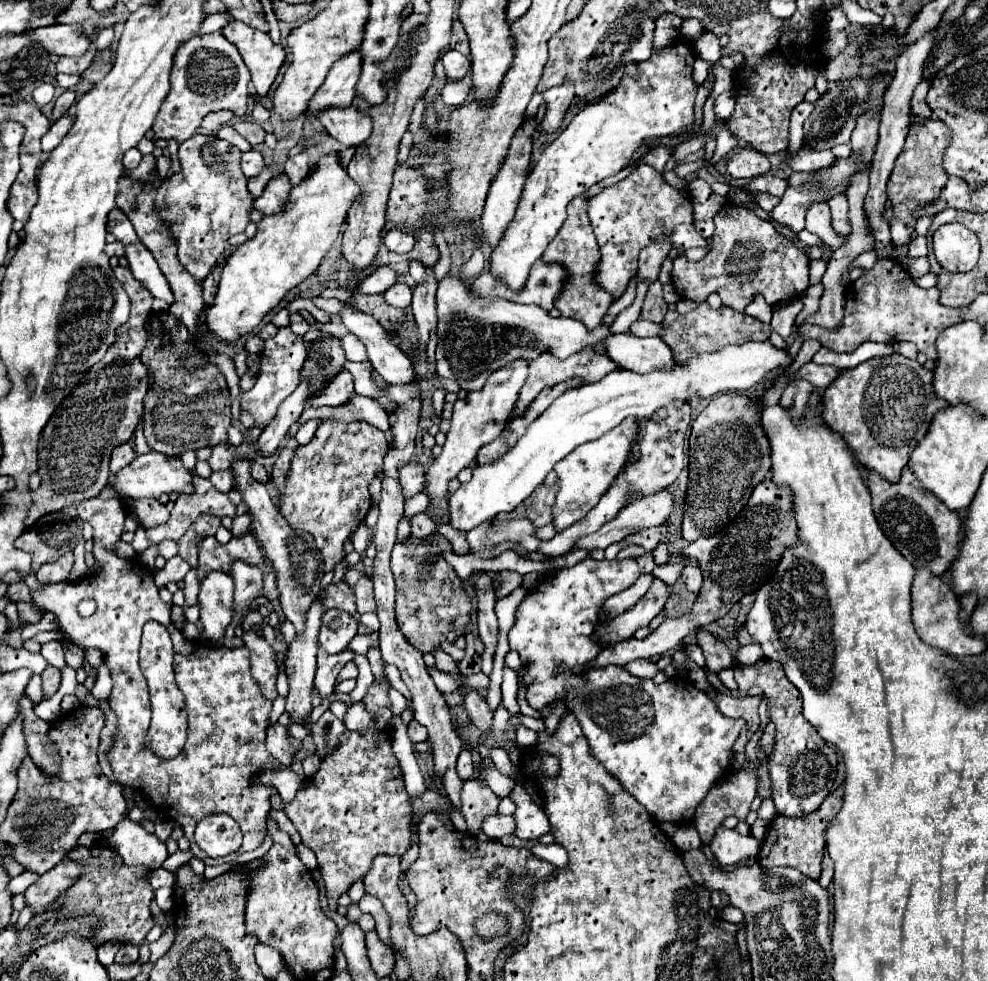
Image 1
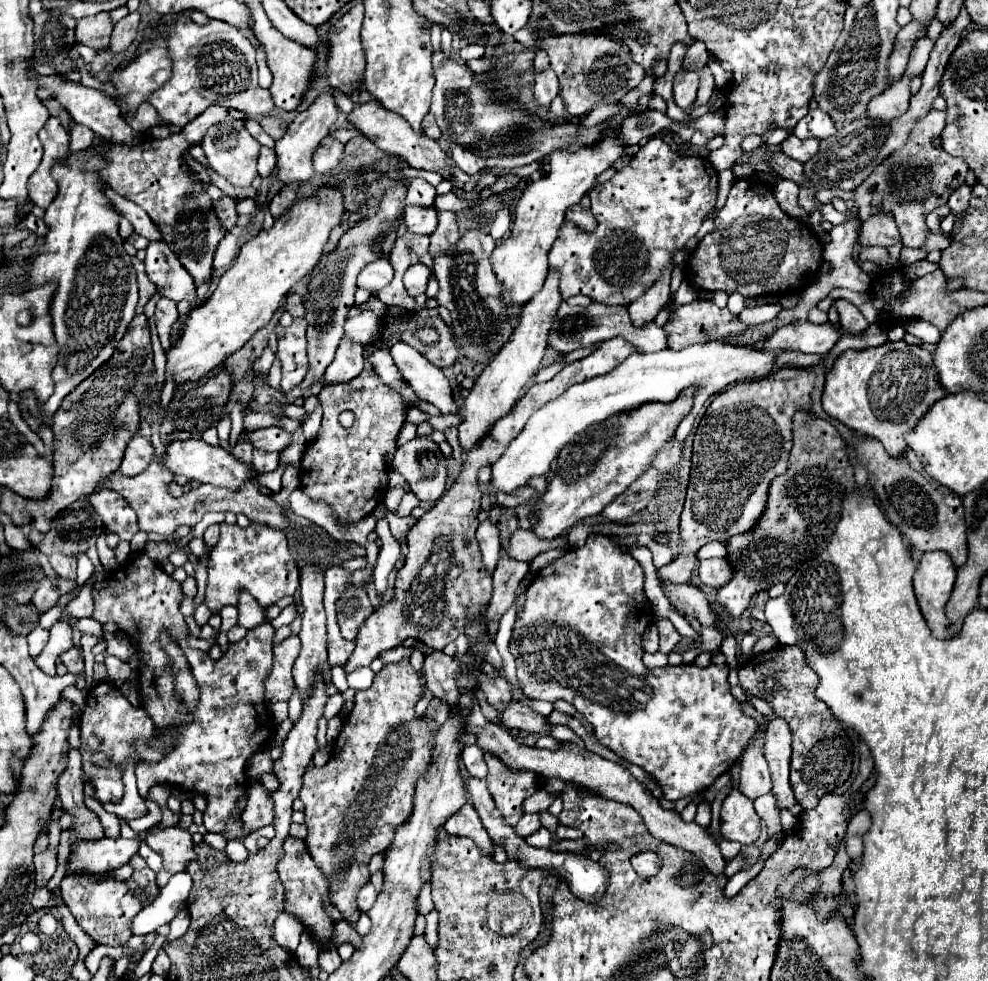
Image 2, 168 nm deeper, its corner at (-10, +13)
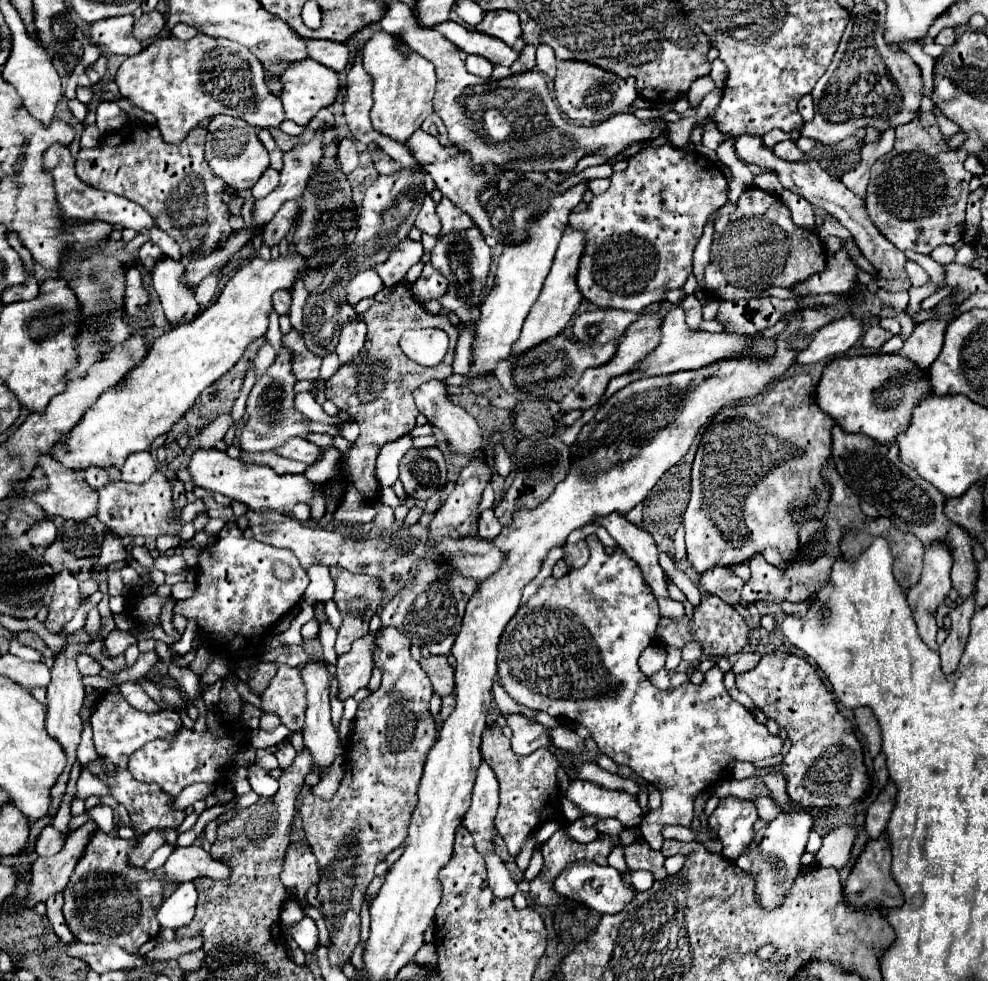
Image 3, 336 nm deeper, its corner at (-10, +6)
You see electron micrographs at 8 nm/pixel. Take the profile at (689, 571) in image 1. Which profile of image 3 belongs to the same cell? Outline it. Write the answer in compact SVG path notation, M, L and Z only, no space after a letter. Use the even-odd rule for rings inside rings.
M714 566L708 572L702 574L700 584L706 592L722 598L730 606L738 606L742 598L742 586L744 582L734 574L728 566Z

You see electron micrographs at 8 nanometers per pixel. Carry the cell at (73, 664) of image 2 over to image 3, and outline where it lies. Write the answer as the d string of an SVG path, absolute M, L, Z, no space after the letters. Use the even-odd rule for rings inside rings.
M80 654L80 656L78 656L78 670L80 670L84 676L96 676L96 674L100 674L102 666L100 666L100 662L98 662L94 656Z

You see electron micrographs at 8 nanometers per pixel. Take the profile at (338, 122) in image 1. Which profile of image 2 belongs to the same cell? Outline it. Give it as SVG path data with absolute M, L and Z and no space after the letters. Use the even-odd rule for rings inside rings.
M368 101L362 105L356 105L350 113L348 113L348 121L366 137L370 139L376 147L380 147L382 151L390 153L390 155L398 155L402 157L410 167L414 169L426 169L426 171L436 171L440 173L444 179L450 179L450 165L452 159L446 155L446 151L430 137L426 135L418 135L410 129L410 125L398 115L398 113L390 113L388 109L382 109L382 105L378 105L376 101Z

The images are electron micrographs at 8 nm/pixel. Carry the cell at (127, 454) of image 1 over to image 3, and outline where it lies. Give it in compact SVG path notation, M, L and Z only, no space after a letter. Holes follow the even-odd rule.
M148 450L134 452L128 456L124 468L122 468L122 482L134 482L144 484L154 472L158 470L156 460L150 456Z

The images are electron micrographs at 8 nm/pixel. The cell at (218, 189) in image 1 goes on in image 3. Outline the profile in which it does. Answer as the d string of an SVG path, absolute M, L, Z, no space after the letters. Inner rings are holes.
M218 114L210 120L206 136L206 162L216 176L220 176L228 186L236 190L252 188L260 180L262 172L270 166L268 150L258 140L258 130L244 120L226 114Z

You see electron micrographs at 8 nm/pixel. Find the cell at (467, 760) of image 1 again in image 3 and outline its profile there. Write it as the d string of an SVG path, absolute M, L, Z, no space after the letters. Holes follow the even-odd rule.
M482 762L478 768L476 784L472 790L472 804L470 812L466 812L462 826L468 828L468 832L474 836L474 846L480 854L494 852L494 840L496 840L496 828L494 828L494 816L498 810L498 780L492 772L492 768Z

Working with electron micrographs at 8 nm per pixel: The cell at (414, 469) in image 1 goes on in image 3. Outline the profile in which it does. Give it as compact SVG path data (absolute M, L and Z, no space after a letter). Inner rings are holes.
M412 448L400 460L400 482L408 496L430 500L446 484L446 460L440 448Z

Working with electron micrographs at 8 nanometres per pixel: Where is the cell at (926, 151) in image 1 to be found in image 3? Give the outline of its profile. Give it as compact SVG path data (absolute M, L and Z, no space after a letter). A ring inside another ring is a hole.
M922 112L916 120L912 120L910 124L904 124L904 126L898 126L896 128L896 144L892 148L892 152L884 154L882 158L878 158L874 164L872 164L872 170L870 170L870 182L868 182L868 188L866 188L866 208L868 208L868 214L870 214L870 220L876 224L876 228L900 250L914 250L914 252L920 252L920 254L930 254L936 246L940 244L956 244L960 240L960 228L964 224L964 212L966 212L966 200L968 200L968 194L970 194L970 180L972 180L972 174L964 168L964 160L966 160L968 152L962 150L962 148L950 148L944 134L940 132L940 126L938 126L938 120L934 114L930 112Z

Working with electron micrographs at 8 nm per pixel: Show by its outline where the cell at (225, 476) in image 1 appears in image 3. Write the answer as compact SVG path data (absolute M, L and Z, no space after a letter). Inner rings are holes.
M282 348L276 360L270 364L270 368L256 380L254 388L250 390L250 396L246 402L246 412L250 418L246 422L246 428L240 434L240 450L244 452L274 450L294 436L306 436L312 432L304 424L308 418L294 408L294 398L296 398L294 384L298 380L294 380L294 372L290 372L292 358L294 356L290 356L290 350Z

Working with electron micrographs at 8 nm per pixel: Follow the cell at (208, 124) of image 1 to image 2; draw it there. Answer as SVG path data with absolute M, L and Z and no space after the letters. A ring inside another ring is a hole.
M210 105L210 109L206 109L206 113L202 113L198 119L190 121L190 125L186 125L180 133L170 135L168 139L144 137L138 147L112 143L110 149L106 151L110 165L106 169L102 169L102 173L100 173L102 179L116 193L134 201L150 215L150 219L158 225L162 239L178 255L182 267L190 273L196 287L210 281L212 257L214 257L216 245L224 237L224 233L212 211L210 197L206 195L206 191L202 189L200 183L192 181L186 175L186 163L182 161L182 153L190 145L200 143L204 133L220 119L226 119L228 113L230 113L230 109L226 109L222 105Z

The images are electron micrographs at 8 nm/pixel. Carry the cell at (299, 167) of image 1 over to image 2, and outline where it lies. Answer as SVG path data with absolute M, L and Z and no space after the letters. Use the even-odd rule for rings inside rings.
M324 137L322 145L318 145L318 151L312 157L312 165L316 173L328 173L332 171L338 161L344 155L344 145L340 141L336 141L334 137Z

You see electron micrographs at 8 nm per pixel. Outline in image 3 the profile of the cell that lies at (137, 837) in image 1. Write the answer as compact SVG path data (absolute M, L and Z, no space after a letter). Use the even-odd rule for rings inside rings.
M202 846L176 848L162 870L172 882L188 882L202 876L212 880L226 880L230 876L230 866L222 860L216 860Z

